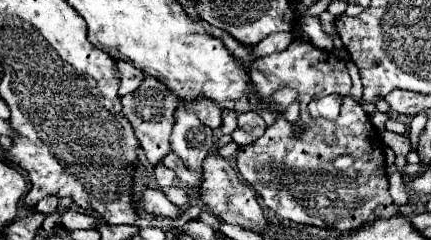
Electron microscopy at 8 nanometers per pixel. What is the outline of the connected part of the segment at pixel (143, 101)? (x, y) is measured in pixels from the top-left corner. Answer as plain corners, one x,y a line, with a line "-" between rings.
145,76
143,78
143,84
127,94
127,96
121,96
121,104
123,104
123,114
127,116
127,120
131,122
133,130
135,130
135,136
149,160
151,166
157,166
169,152
171,152
171,146
169,146
169,136
171,136
171,128
173,128
173,112
177,108
177,96
159,80
151,78
151,76

